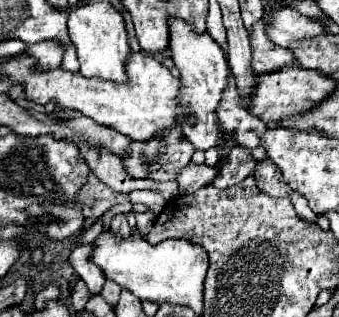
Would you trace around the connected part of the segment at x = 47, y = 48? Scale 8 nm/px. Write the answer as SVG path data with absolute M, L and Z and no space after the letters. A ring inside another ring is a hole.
M41 41L29 47L31 57L37 61L37 65L41 67L41 71L49 71L59 67L61 59L63 59L63 47L57 41Z

